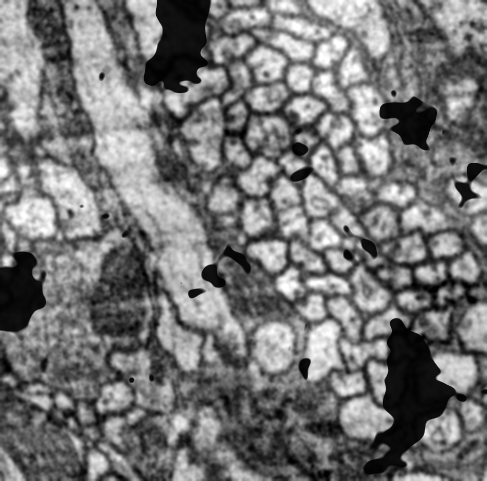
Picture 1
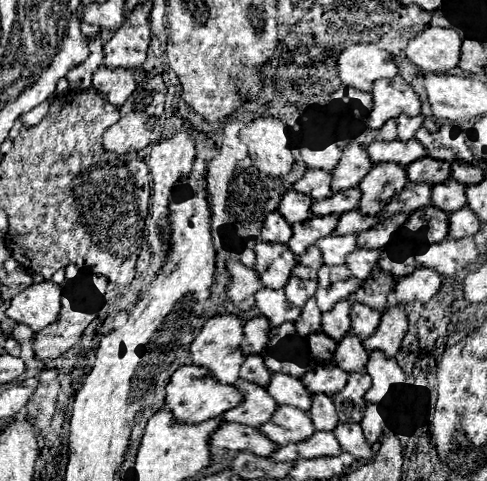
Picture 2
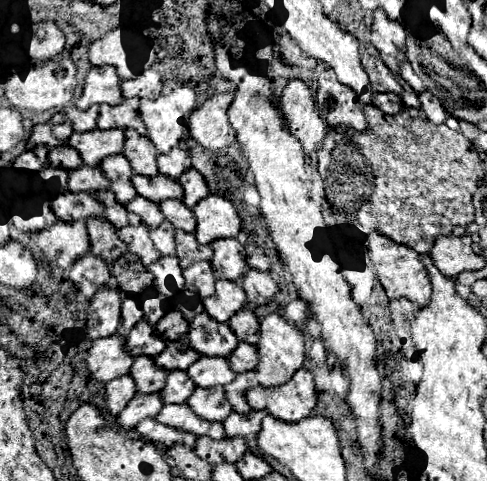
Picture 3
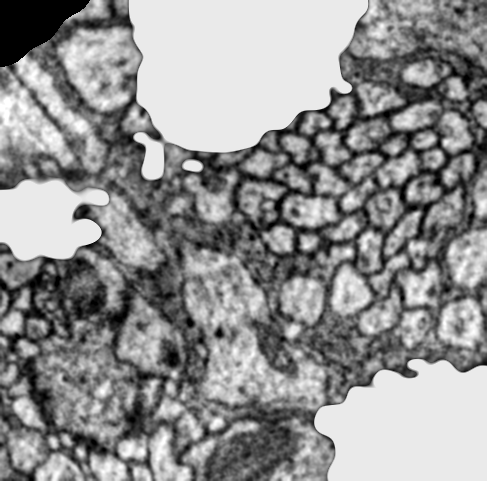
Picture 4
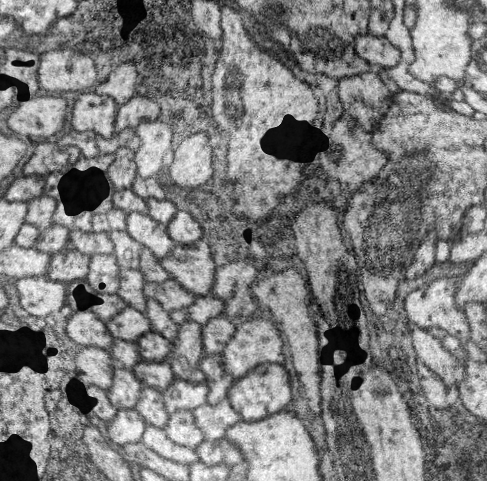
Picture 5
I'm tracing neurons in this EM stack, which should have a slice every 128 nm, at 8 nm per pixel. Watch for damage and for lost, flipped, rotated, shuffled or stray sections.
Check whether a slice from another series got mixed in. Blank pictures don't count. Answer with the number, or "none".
none

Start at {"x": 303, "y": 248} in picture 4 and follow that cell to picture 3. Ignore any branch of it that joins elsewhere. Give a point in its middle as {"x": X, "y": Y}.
{"x": 194, "y": 185}

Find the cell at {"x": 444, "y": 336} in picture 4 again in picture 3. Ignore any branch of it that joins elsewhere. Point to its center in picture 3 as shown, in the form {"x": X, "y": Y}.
{"x": 50, "y": 47}

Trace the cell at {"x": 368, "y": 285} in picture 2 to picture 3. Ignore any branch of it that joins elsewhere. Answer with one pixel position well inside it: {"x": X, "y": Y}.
{"x": 133, "y": 275}

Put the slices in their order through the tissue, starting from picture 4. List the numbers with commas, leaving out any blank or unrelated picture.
4, 5, 2, 1, 3

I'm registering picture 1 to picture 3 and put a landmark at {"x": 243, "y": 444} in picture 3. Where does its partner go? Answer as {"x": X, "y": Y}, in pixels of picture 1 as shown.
{"x": 216, "y": 33}

